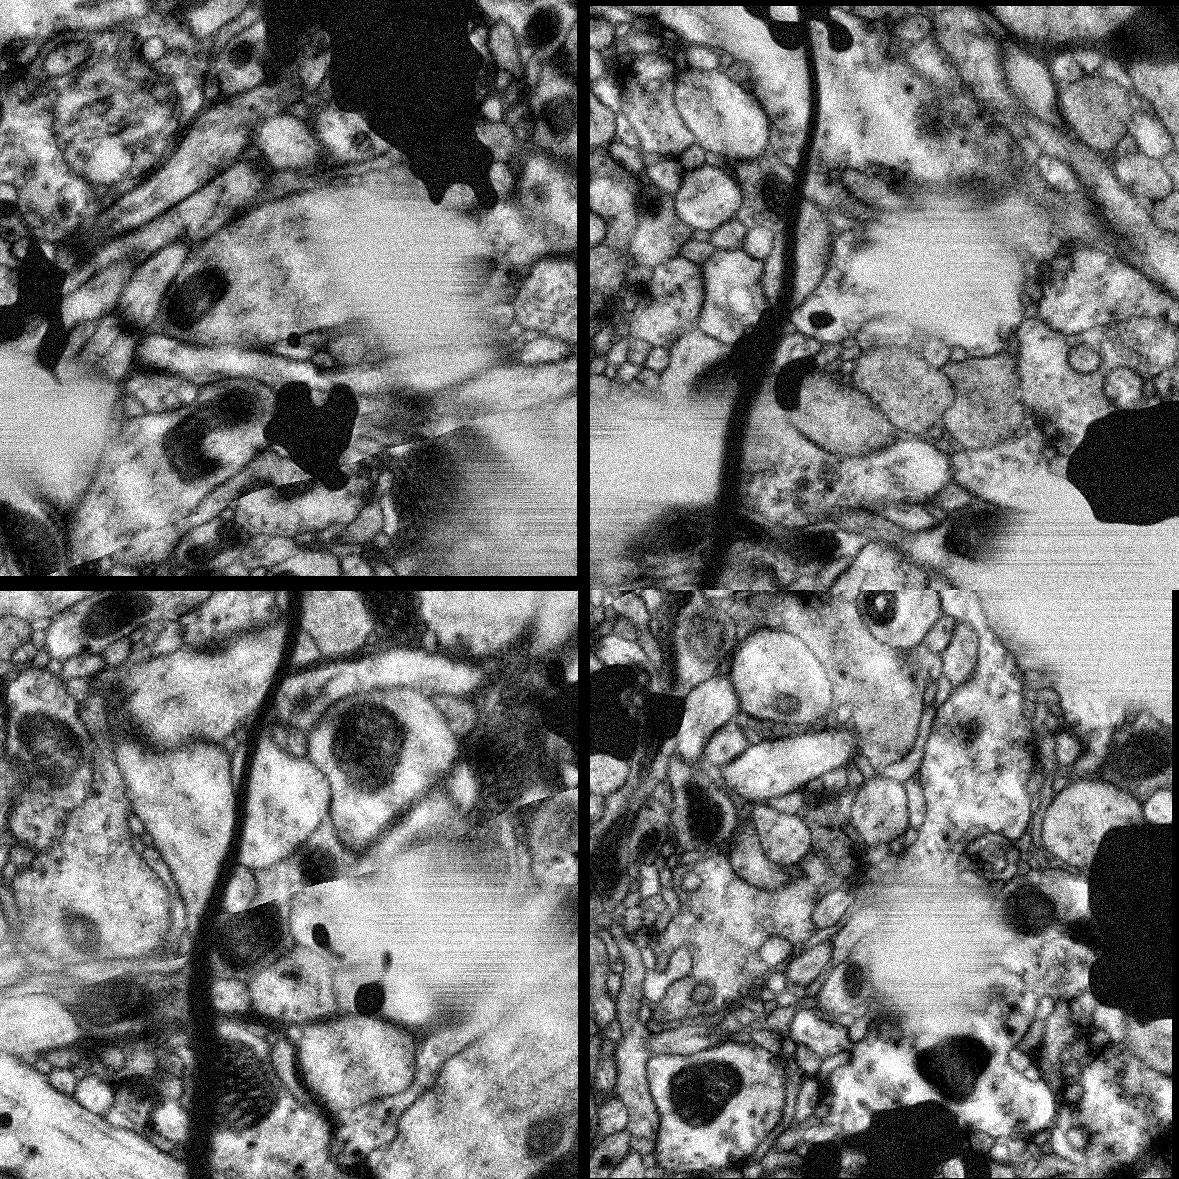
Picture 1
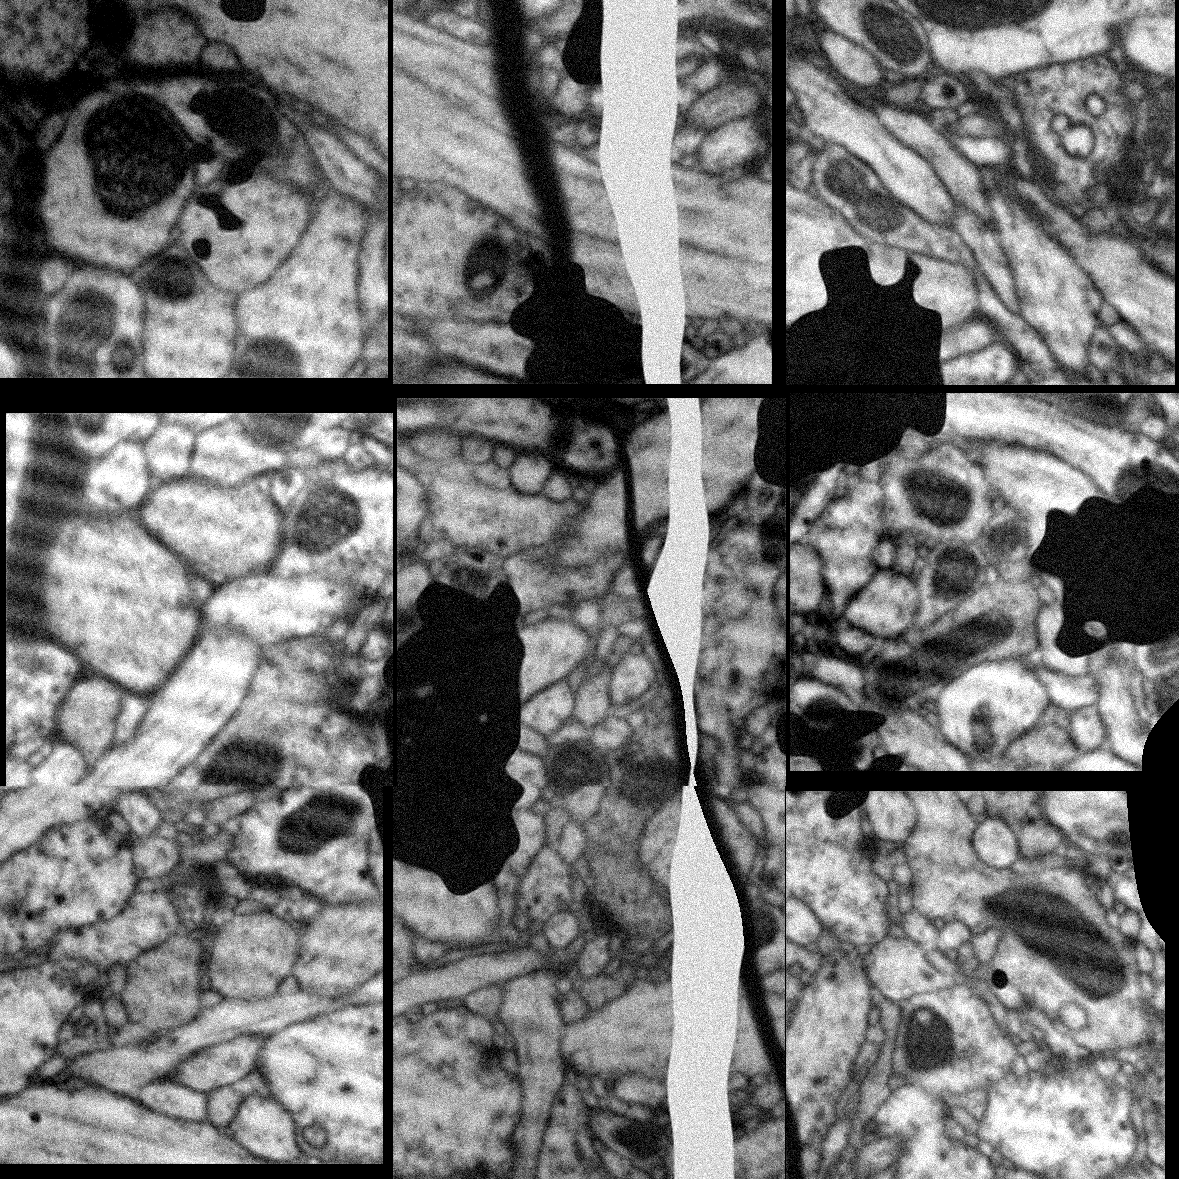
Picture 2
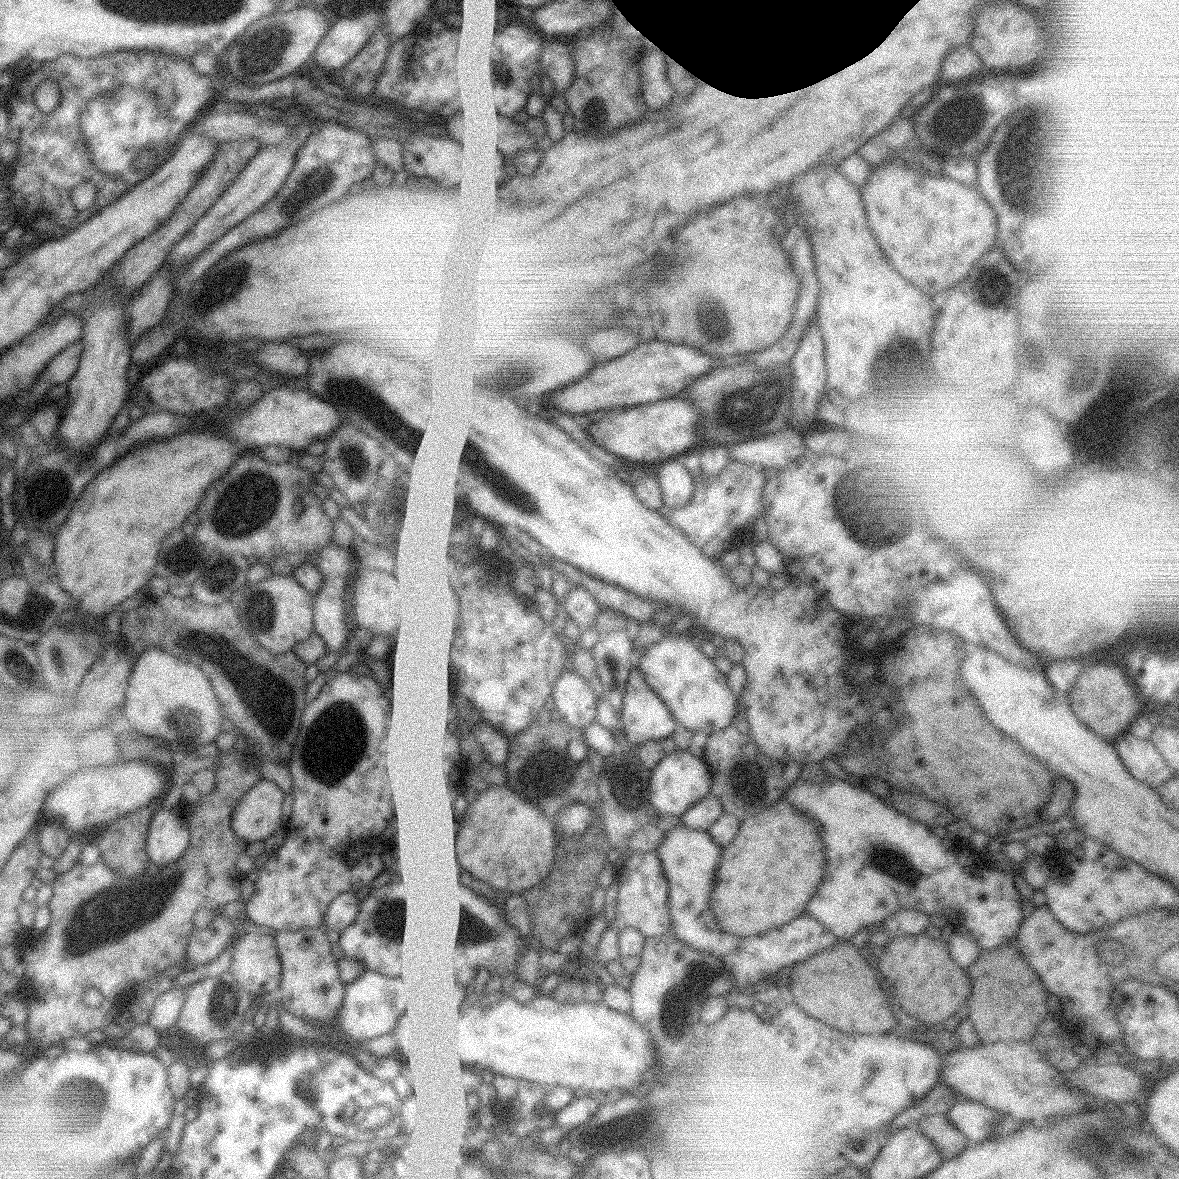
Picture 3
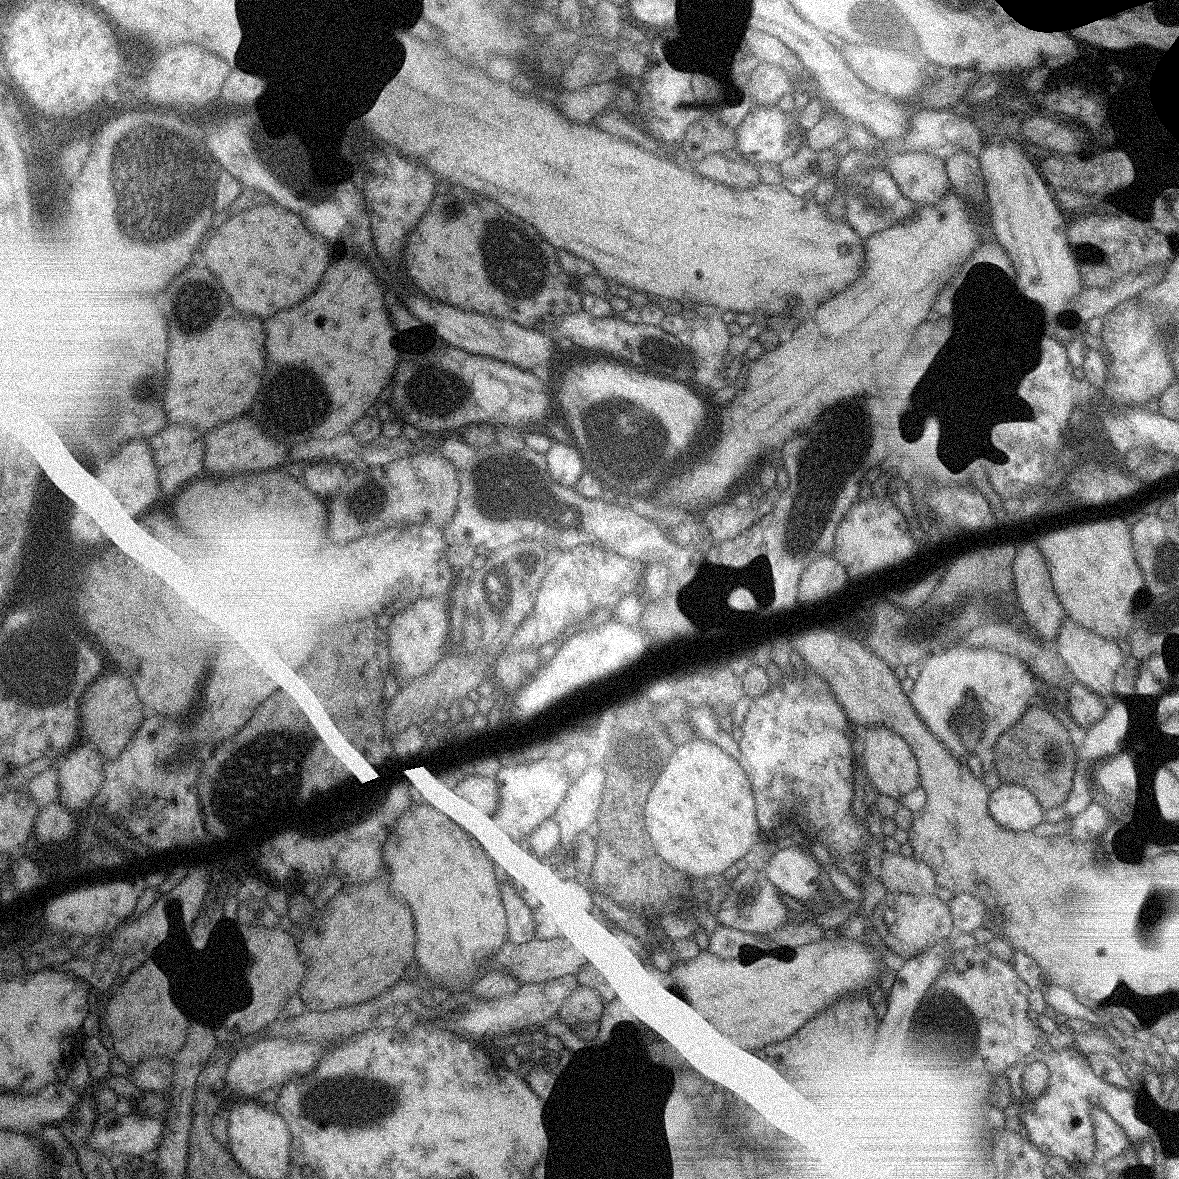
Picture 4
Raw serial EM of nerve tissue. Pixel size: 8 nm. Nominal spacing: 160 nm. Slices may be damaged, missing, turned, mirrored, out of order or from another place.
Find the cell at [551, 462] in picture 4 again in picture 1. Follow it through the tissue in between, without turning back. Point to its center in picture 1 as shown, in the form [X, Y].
[95, 1097]

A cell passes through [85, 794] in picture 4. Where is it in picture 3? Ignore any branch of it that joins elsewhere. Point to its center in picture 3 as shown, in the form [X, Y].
[1143, 761]

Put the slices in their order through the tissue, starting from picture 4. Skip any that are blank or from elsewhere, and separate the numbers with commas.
4, 2, 3, 1

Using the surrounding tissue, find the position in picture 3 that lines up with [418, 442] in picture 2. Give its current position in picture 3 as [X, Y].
[780, 442]

